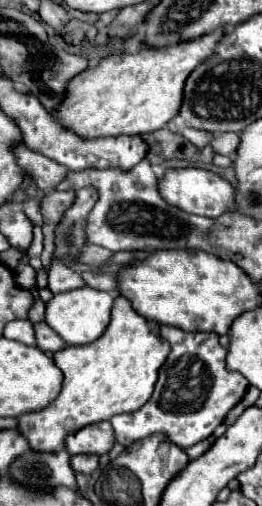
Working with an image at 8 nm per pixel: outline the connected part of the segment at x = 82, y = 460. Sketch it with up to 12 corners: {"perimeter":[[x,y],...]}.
{"perimeter":[[96,454],[72,456],[74,472],[90,474],[98,468]]}

